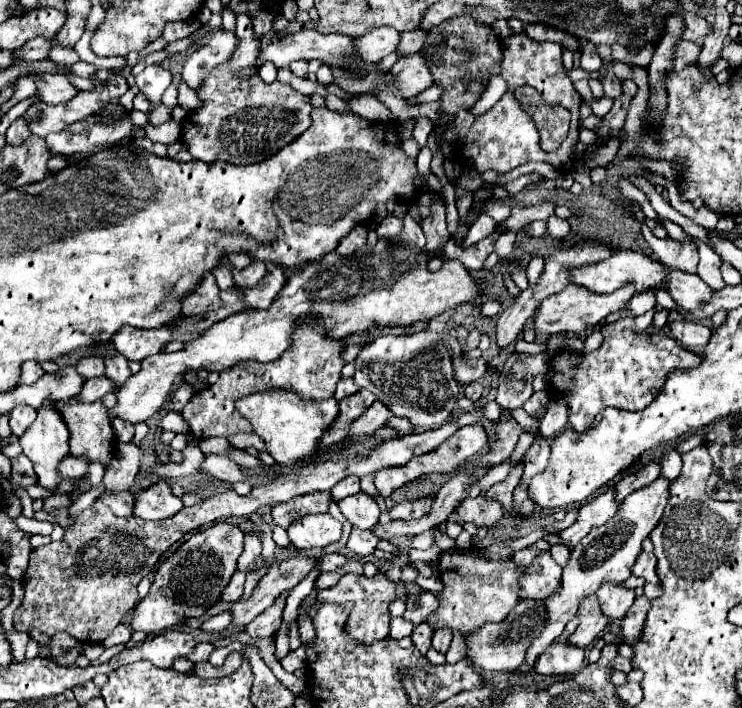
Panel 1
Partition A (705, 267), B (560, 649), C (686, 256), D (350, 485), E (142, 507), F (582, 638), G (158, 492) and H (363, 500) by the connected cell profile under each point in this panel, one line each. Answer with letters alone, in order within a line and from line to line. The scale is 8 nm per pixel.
A
B
C
D
E G
F
H

